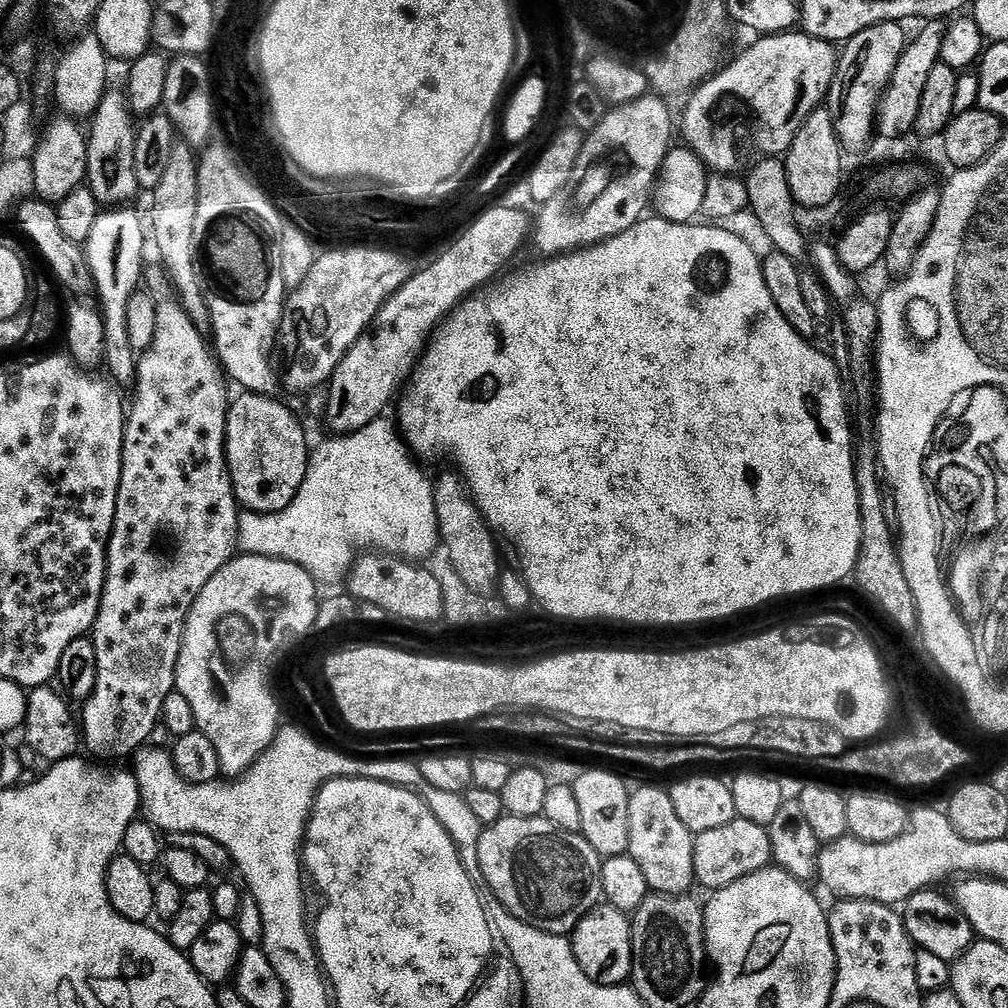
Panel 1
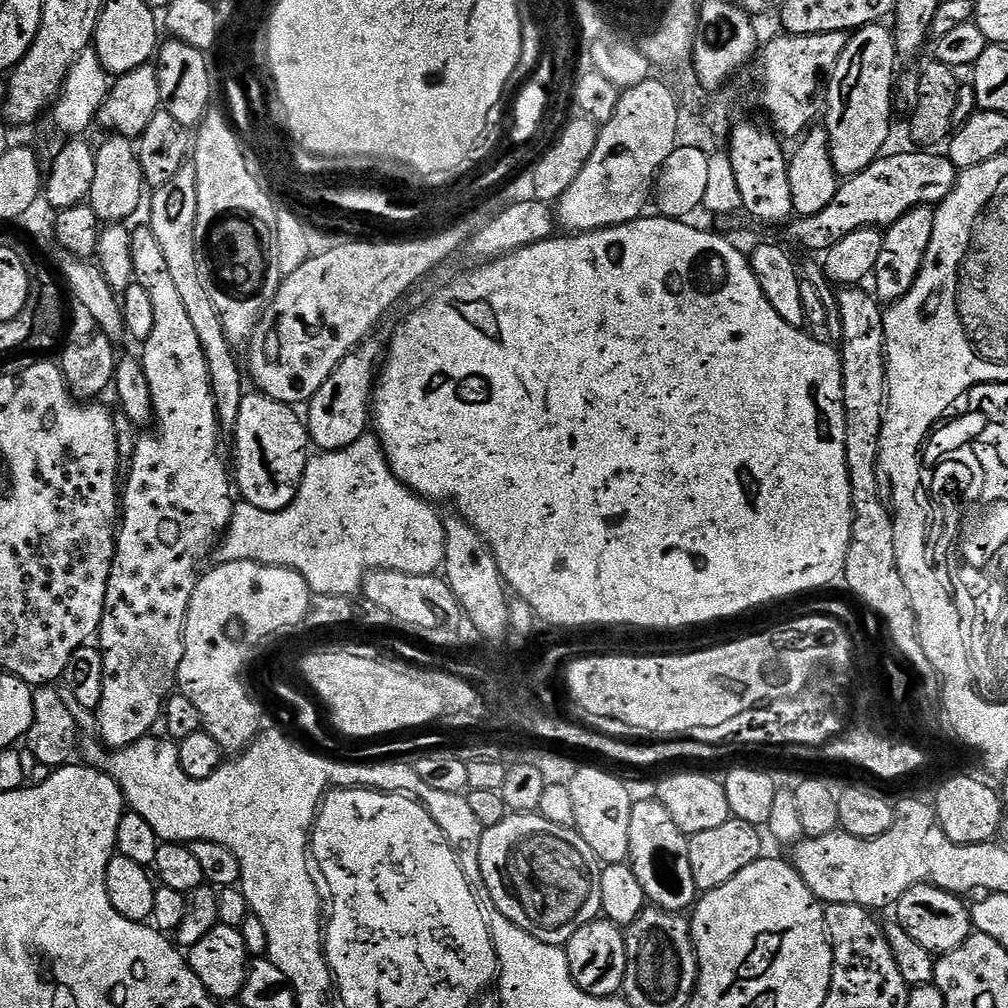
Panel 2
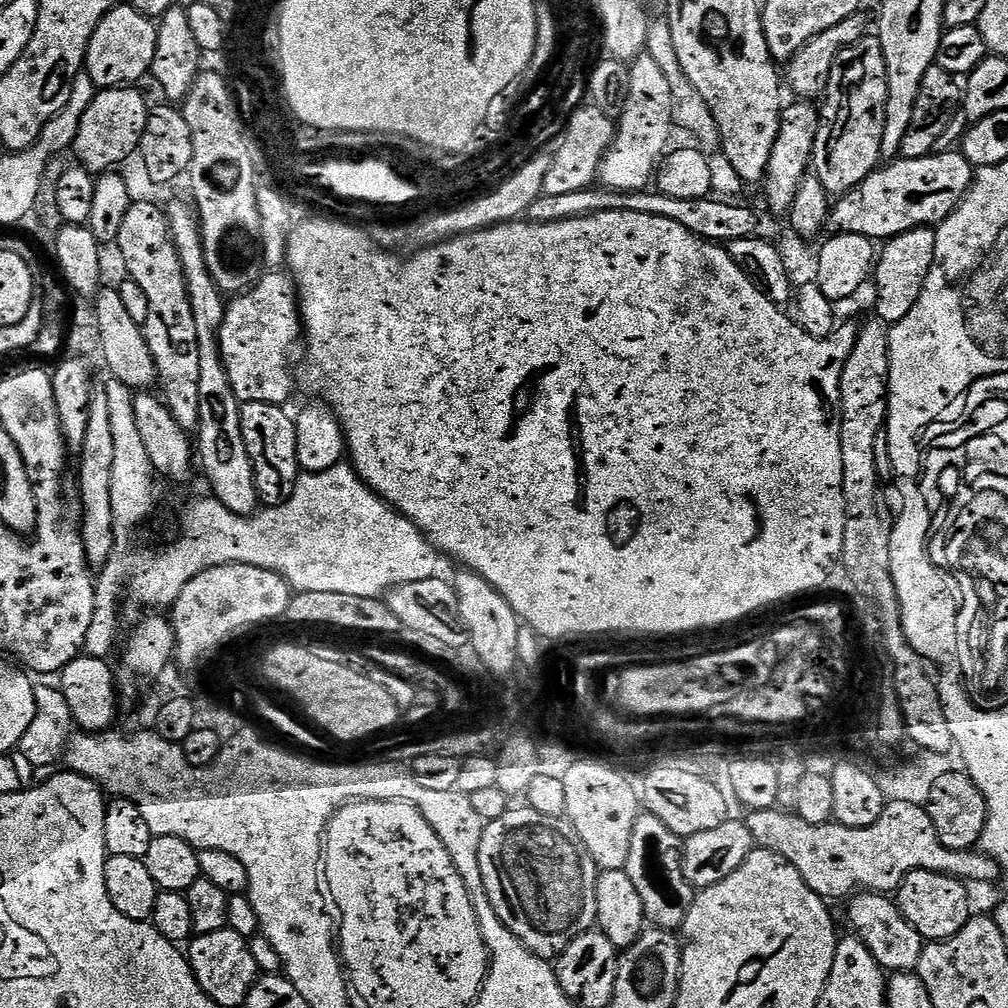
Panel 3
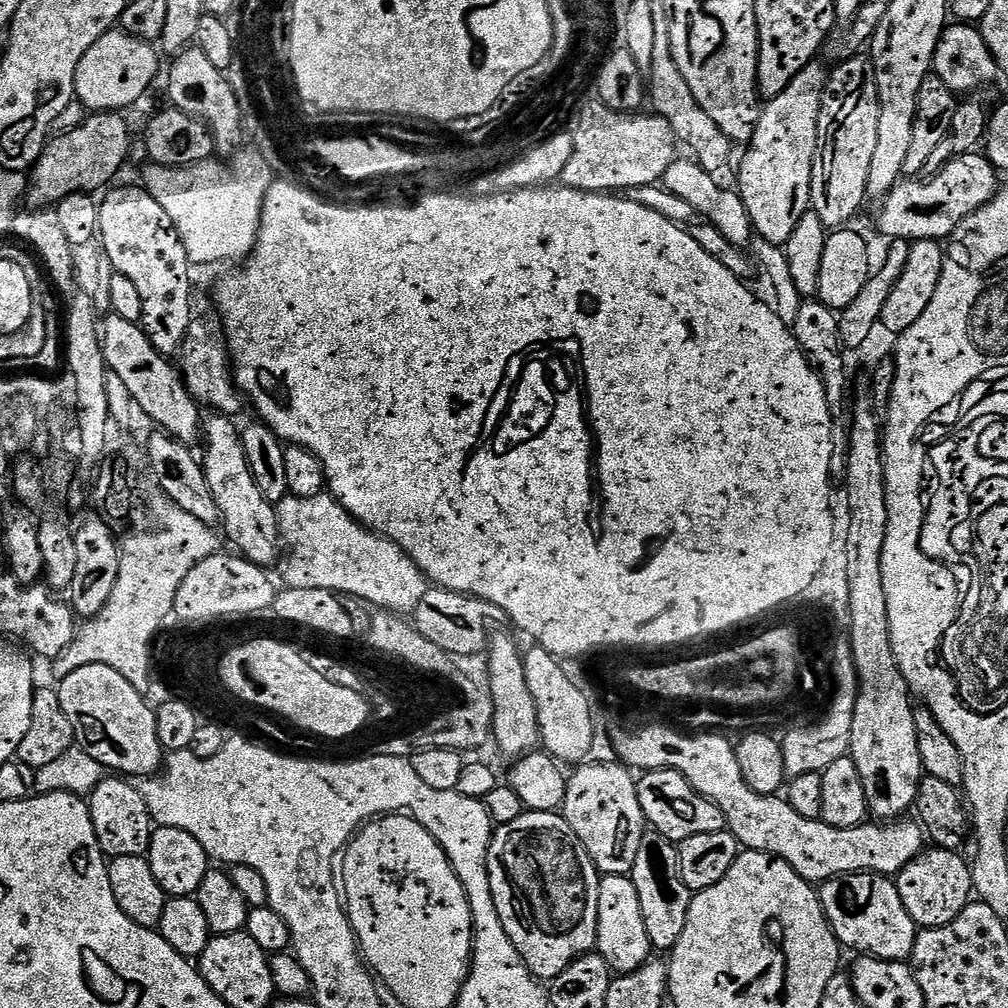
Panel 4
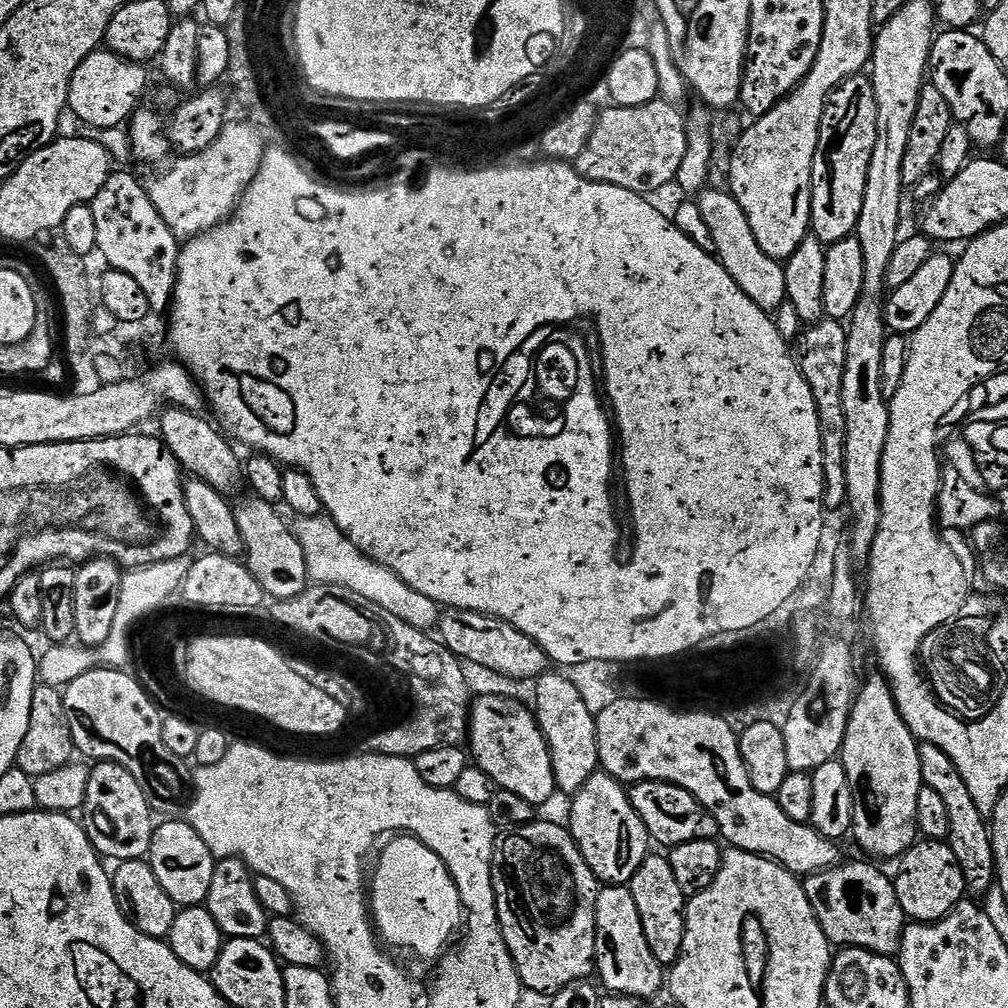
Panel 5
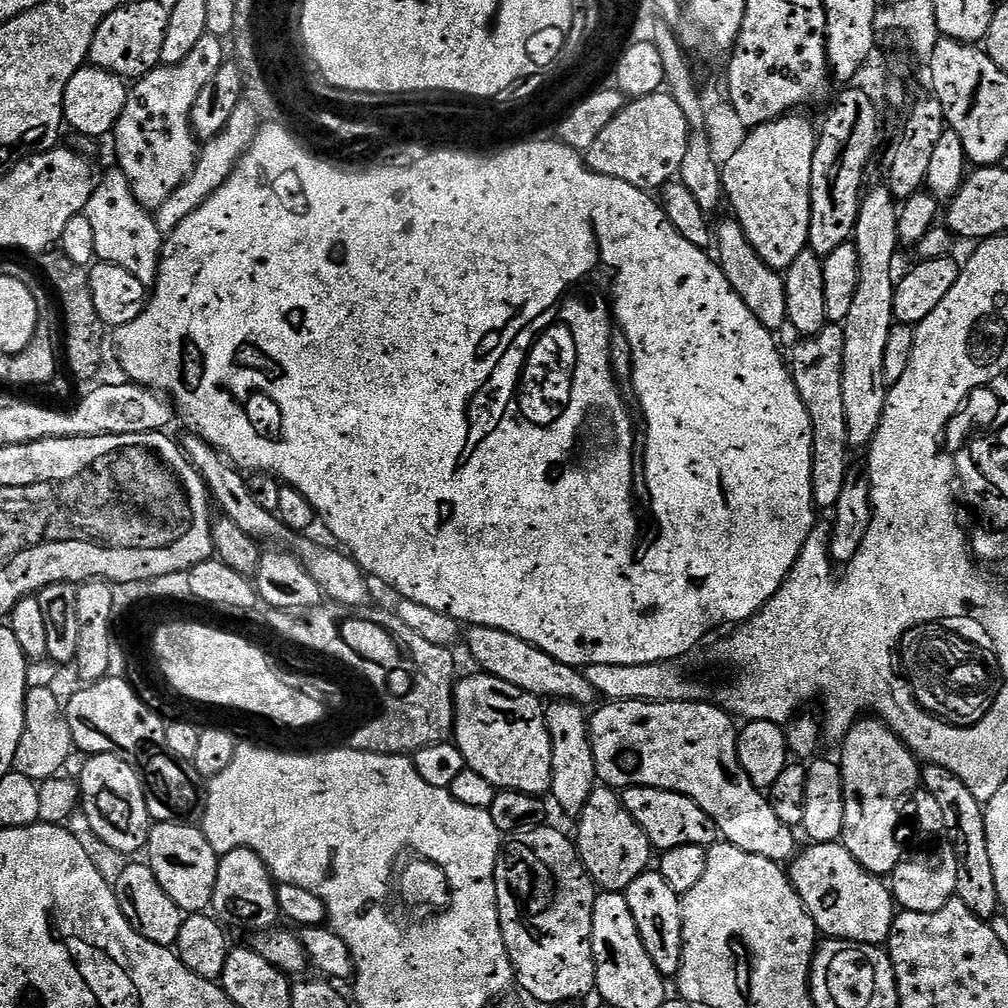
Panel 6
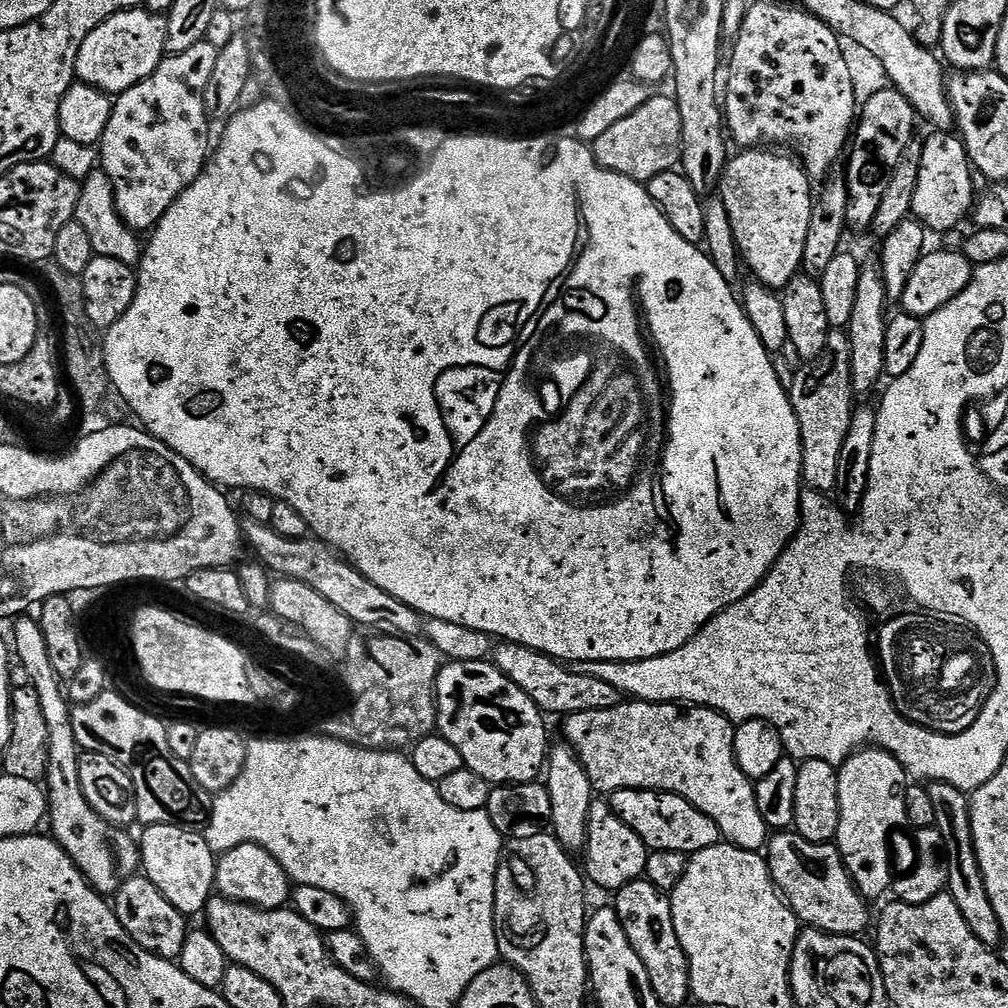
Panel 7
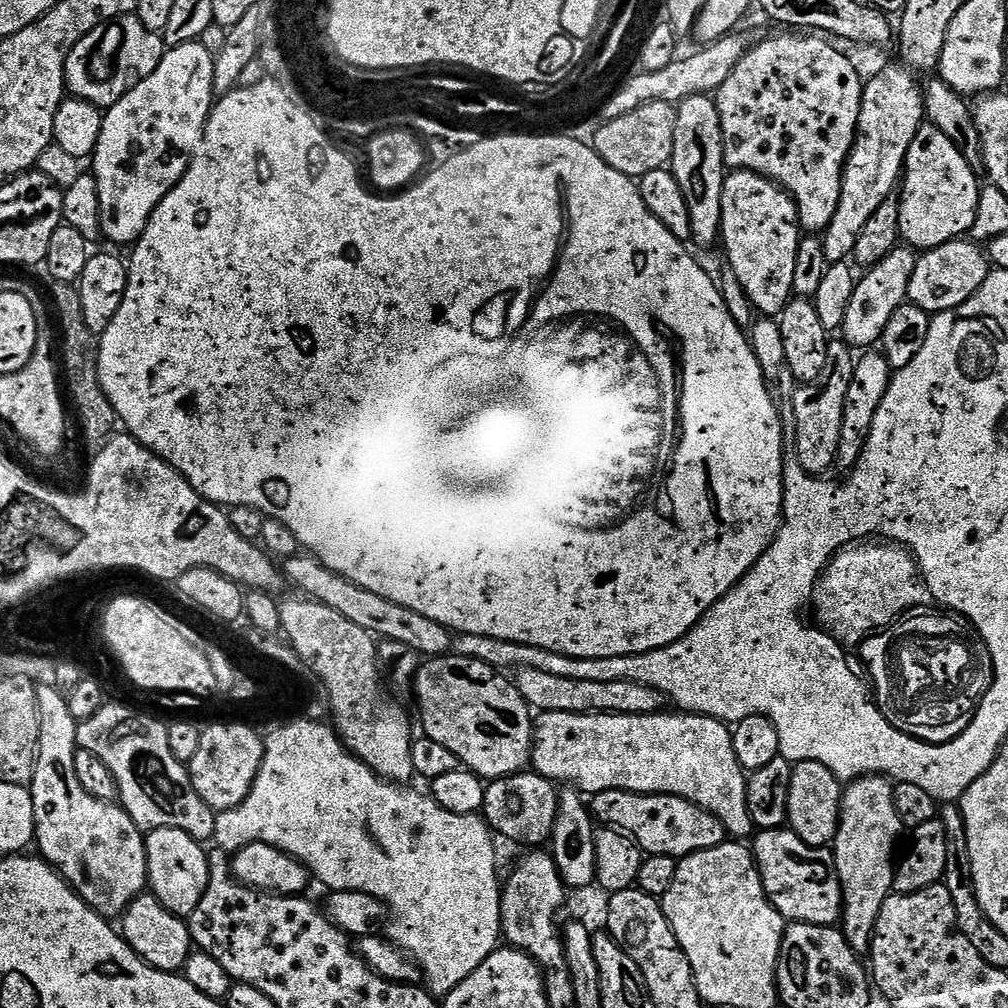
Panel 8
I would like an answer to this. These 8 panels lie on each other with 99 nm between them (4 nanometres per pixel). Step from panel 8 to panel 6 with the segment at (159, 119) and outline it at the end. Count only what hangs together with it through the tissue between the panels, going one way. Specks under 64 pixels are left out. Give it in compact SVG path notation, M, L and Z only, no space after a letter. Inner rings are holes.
M206 34L185 60L157 66L131 85L128 101L114 129L116 160L144 208L160 208L195 169L198 137L192 131L194 102L198 102L198 94L212 83L214 74L226 63L224 44L221 37Z

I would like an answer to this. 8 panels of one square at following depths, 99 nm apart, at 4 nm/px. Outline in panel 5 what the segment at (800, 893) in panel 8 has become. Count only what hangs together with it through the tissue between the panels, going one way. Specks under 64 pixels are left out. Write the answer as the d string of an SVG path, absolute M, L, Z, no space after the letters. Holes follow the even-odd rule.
M843 864L825 868L822 872L811 873L803 881L806 898L810 898L810 906L833 945L850 948L865 948L883 956L895 957L900 950L900 939L904 937L906 917L898 902L896 886L891 875L879 872L872 864Z

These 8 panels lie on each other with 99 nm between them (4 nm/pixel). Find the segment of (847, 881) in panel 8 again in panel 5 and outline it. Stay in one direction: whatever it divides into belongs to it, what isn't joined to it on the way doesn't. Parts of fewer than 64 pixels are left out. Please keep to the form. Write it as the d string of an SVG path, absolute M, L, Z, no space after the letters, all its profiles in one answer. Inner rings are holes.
M879 675L872 676L859 685L852 702L852 712L848 715L848 725L838 757L850 778L852 791L852 831L851 839L860 843L864 852L872 856L893 856L899 858L917 843L918 794L924 787L922 766L920 765L920 744L916 735L906 726L902 714L892 697L893 689Z

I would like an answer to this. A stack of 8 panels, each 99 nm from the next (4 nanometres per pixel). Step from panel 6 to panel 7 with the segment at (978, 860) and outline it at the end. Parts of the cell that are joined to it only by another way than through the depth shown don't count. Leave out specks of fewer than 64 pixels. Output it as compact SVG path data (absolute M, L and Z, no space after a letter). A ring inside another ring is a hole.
M941 780L931 781L927 790L930 803L934 806L935 831L942 834L944 854L948 857L947 895L954 898L954 906L958 906L962 918L966 918L966 926L970 926L974 938L978 938L978 942L990 949L999 949L1002 944L1000 939L1005 939L1006 933L998 922L998 914L994 914L994 902L990 902L990 894L986 894L986 882L978 866L972 837L972 819L968 813L969 797L962 790Z

